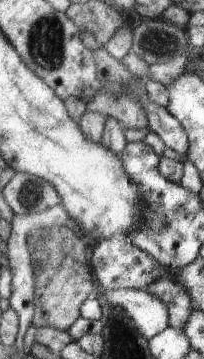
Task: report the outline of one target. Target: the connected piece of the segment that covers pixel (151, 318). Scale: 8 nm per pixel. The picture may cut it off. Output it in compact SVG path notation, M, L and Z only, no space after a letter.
M100 287L98 295L94 297L104 297L109 305L121 307L148 341L170 327L167 307L147 291Z

